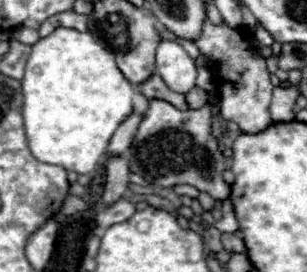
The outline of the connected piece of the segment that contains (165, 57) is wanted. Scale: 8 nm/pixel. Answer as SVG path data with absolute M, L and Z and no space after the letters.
M160 41L156 49L156 73L176 93L188 93L196 85L194 59L176 41Z

